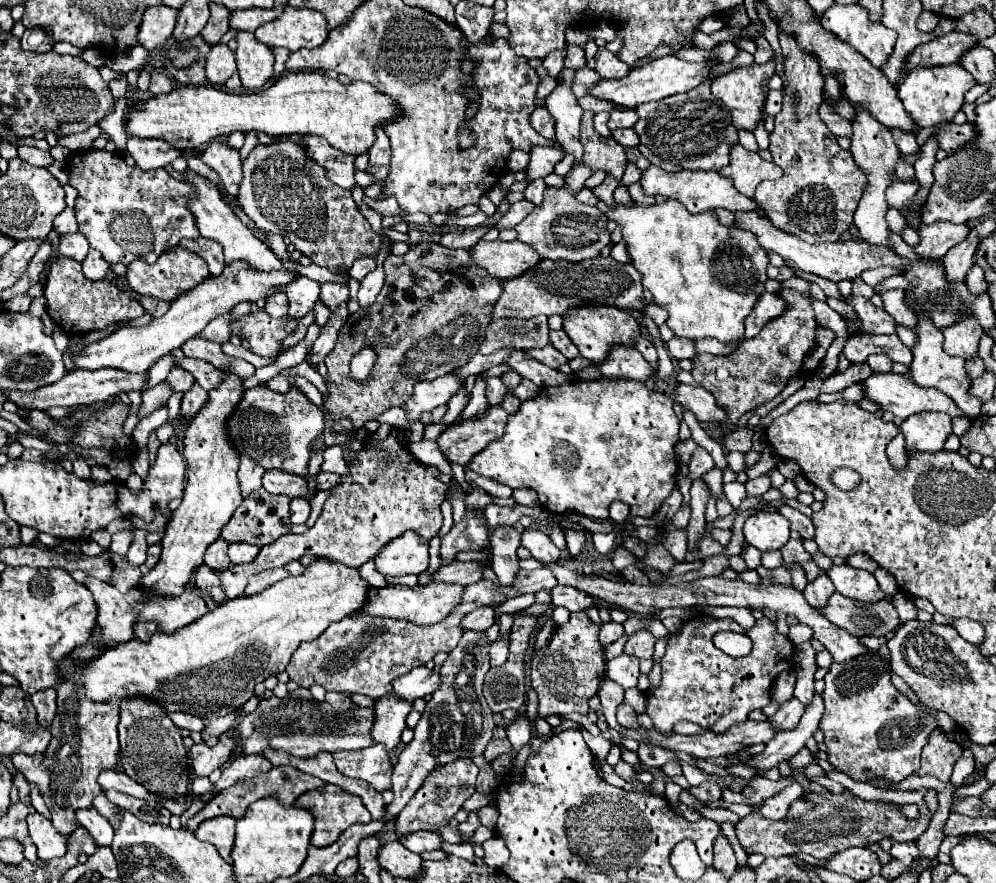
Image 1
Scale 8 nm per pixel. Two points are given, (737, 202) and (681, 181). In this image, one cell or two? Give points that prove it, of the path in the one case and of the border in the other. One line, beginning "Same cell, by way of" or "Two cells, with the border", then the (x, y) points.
Same cell, by way of (708, 194)

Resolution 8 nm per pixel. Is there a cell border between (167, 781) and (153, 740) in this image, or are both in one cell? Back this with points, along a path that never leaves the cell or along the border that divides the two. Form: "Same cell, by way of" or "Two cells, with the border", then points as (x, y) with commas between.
Same cell, by way of (160, 761)

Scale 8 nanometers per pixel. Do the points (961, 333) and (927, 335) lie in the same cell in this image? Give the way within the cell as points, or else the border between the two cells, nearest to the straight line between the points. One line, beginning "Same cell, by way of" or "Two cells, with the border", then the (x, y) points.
Two cells, with the border (943, 331), (943, 347), (946, 351), (946, 354), (949, 354), (950, 356), (963, 358), (965, 361)

